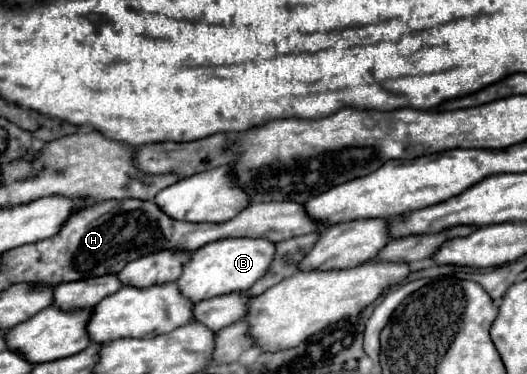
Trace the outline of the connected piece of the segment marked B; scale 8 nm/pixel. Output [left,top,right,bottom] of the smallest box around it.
[177,237,275,301]

